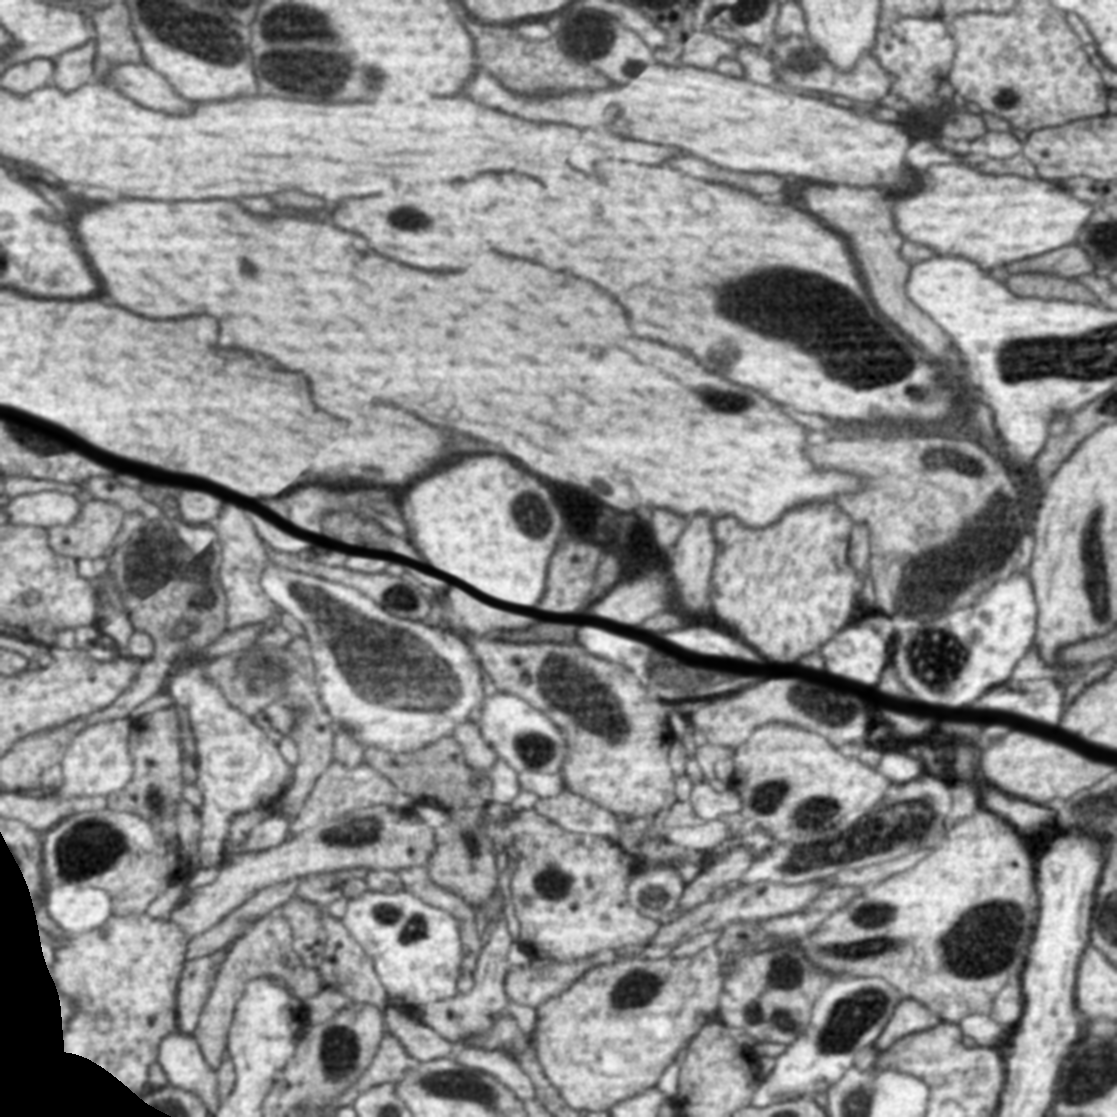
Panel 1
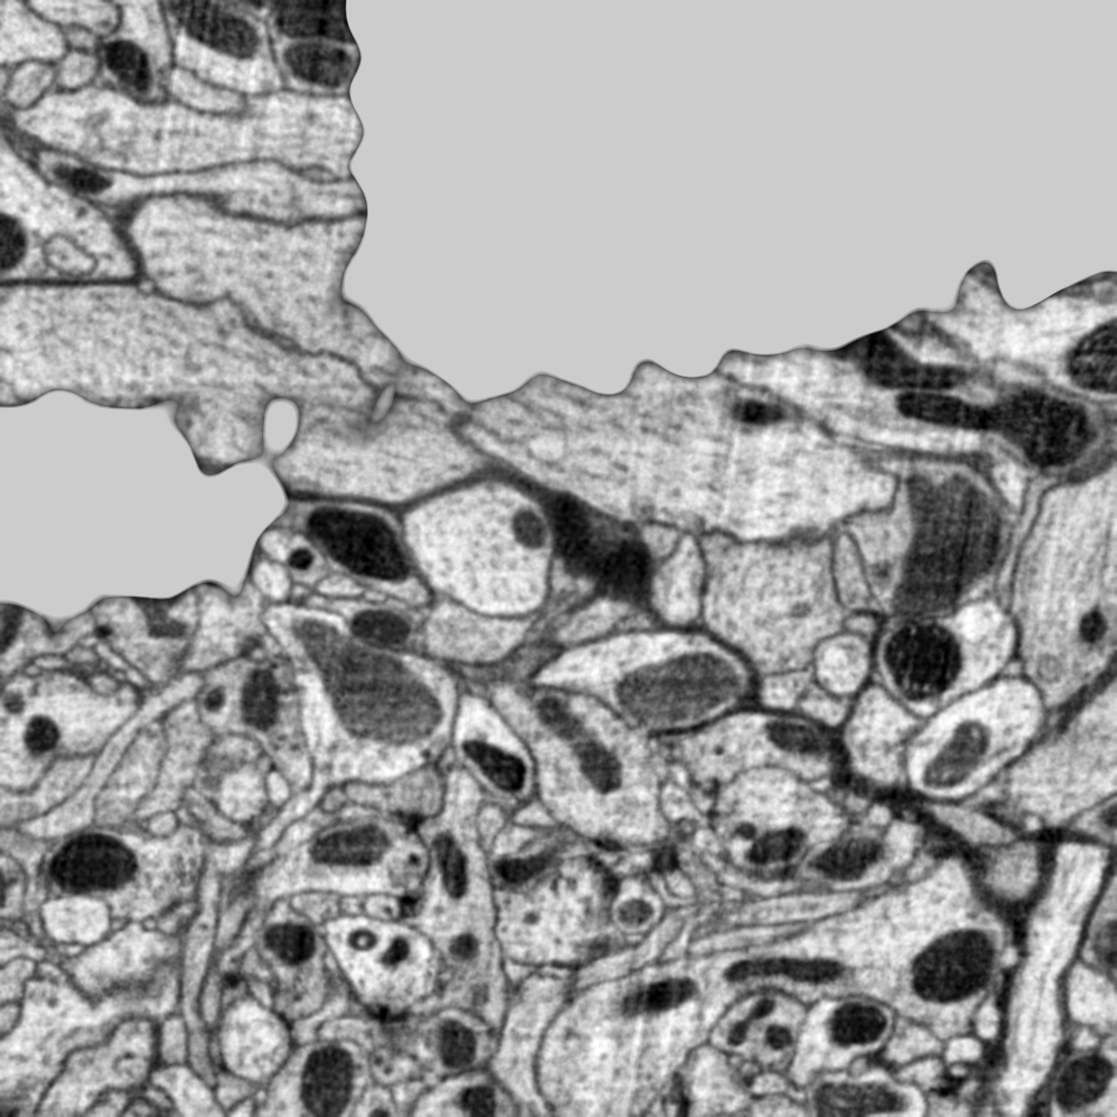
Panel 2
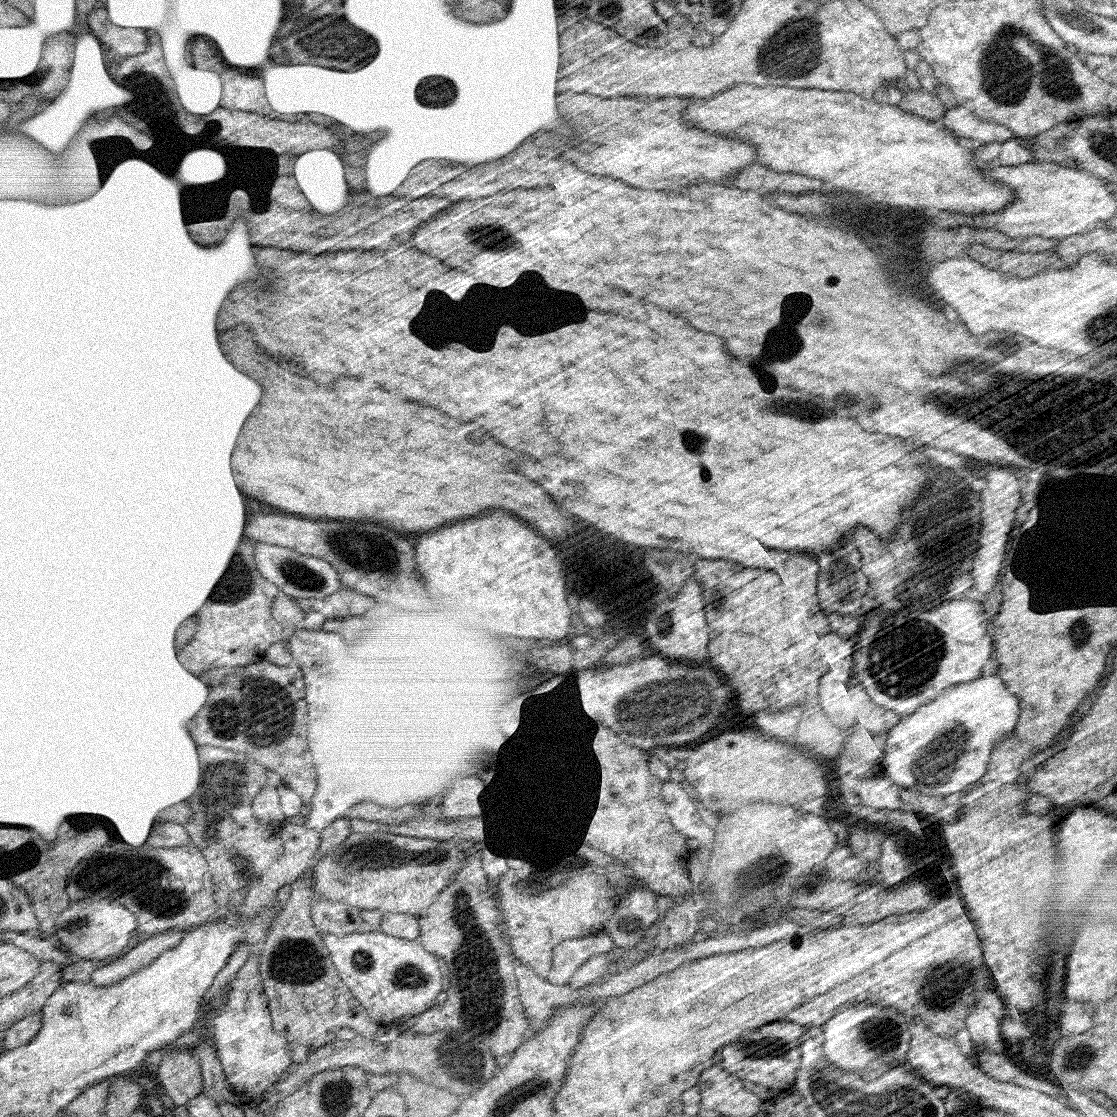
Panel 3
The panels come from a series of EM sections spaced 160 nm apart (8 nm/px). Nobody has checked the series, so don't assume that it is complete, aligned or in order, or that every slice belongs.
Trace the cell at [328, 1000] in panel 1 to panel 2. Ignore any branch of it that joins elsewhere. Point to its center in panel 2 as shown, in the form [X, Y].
[367, 1033]

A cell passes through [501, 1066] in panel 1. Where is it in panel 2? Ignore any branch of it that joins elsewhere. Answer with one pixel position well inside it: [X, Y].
[536, 1000]

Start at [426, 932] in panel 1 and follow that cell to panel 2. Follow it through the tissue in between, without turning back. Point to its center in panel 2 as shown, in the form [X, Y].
[389, 964]

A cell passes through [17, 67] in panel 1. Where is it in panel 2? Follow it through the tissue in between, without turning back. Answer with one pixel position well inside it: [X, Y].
[29, 81]

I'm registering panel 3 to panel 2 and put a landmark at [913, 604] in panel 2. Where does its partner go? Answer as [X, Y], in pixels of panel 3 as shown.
[905, 589]

